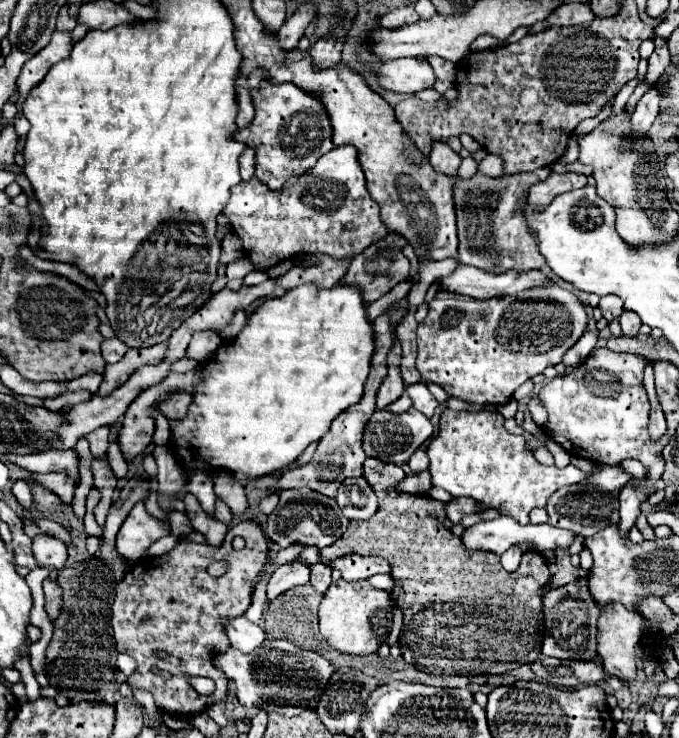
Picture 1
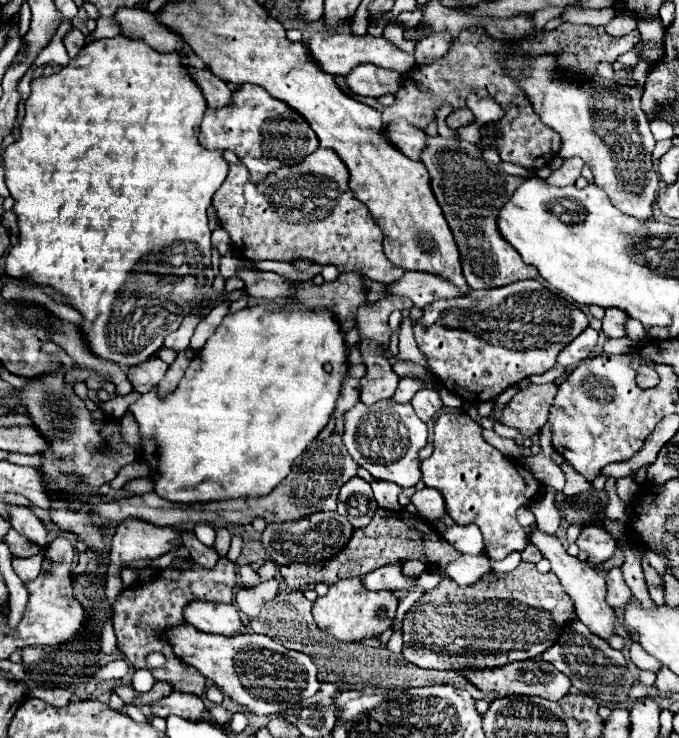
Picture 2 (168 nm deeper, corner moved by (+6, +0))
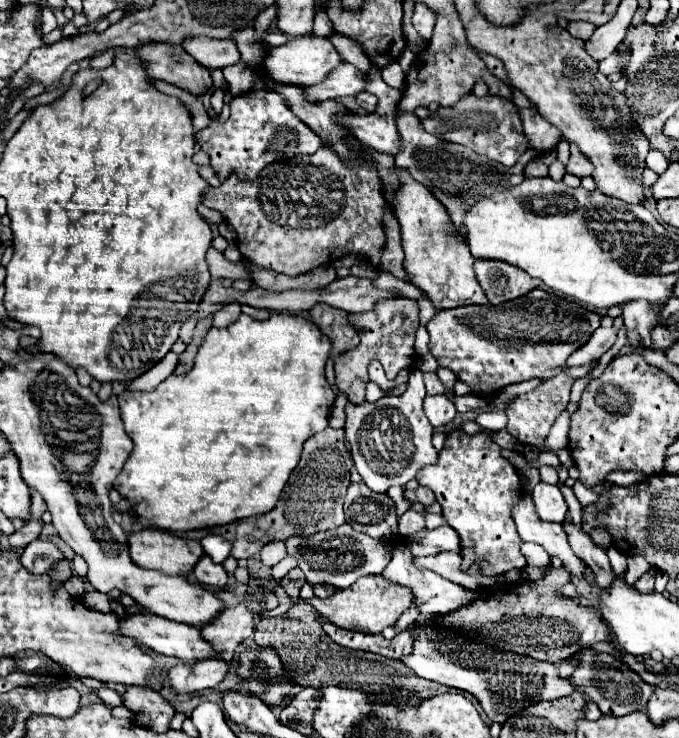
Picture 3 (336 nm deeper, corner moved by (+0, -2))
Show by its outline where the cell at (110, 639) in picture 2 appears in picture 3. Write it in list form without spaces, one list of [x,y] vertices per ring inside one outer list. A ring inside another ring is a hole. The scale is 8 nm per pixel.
[[[154,528],[132,532],[128,548],[134,564],[162,574],[188,574],[204,554],[198,540],[190,546],[188,540]]]

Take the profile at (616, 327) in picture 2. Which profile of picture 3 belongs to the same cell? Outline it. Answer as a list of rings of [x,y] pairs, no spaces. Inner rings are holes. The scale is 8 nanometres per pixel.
[[[634,300],[634,302],[626,302],[622,306],[622,320],[624,320],[624,328],[626,330],[634,330],[642,336],[644,346],[655,350],[652,346],[650,330],[656,326],[658,322],[658,312],[650,310],[650,304],[644,300]]]

